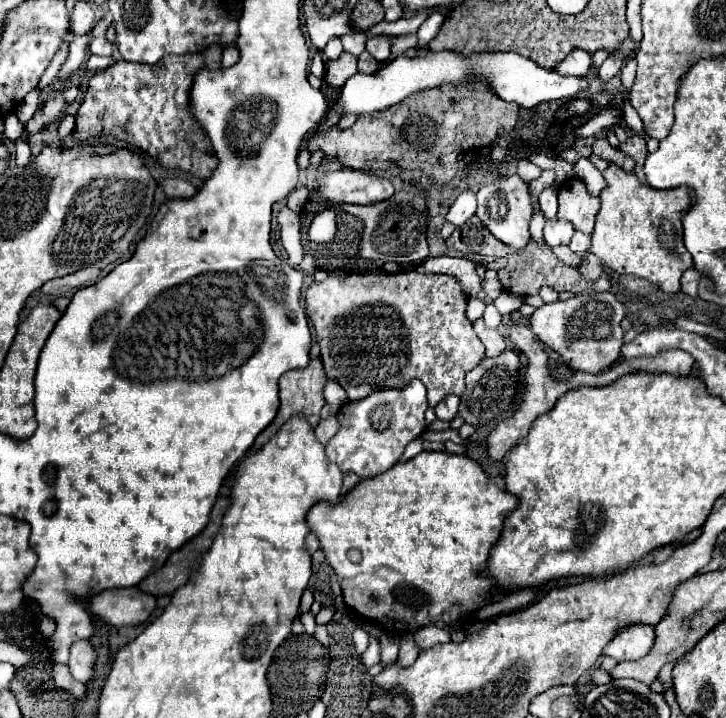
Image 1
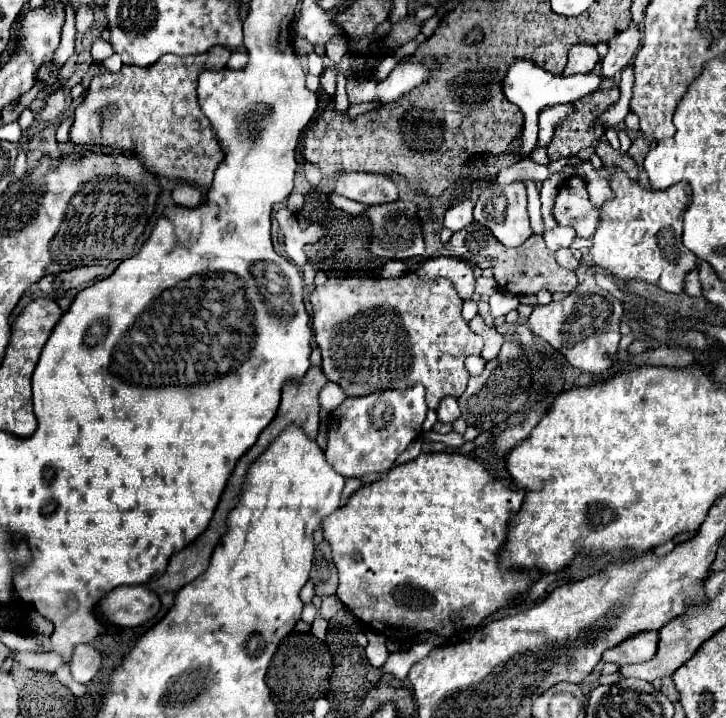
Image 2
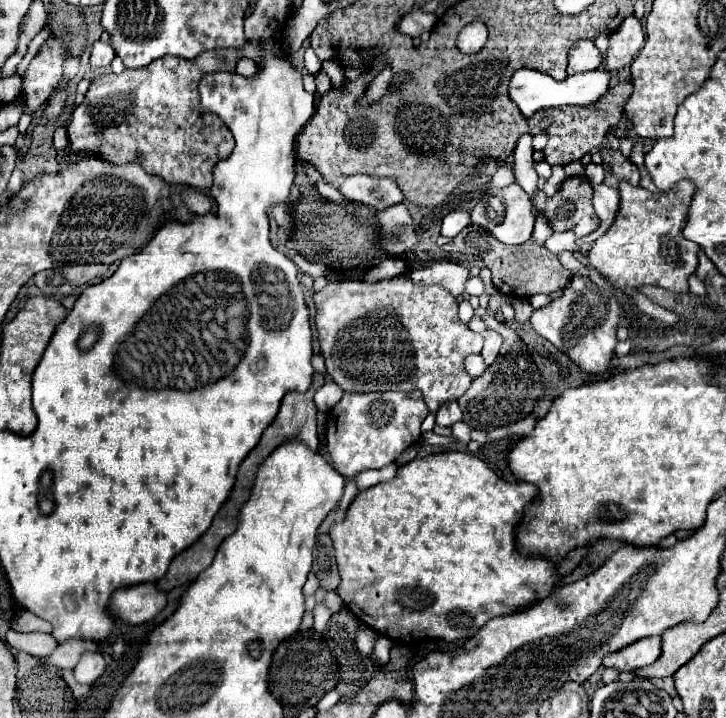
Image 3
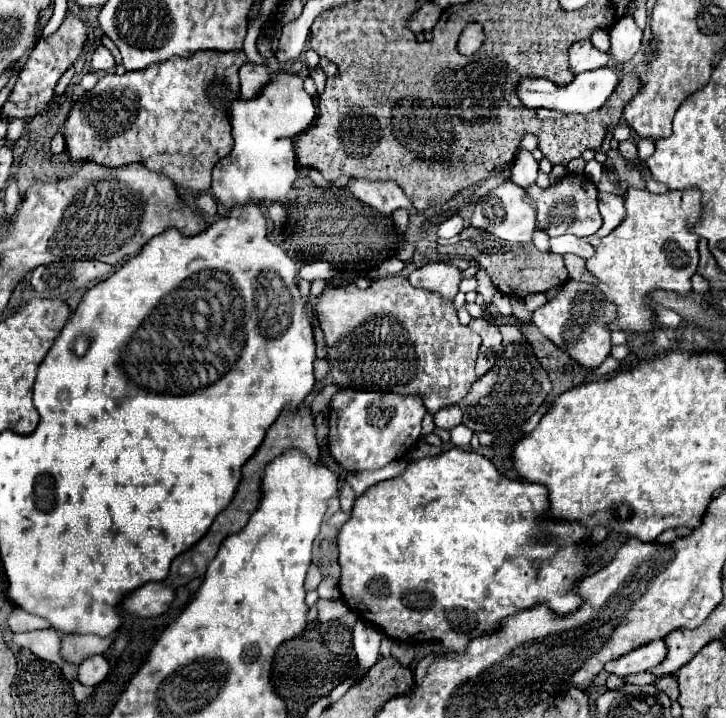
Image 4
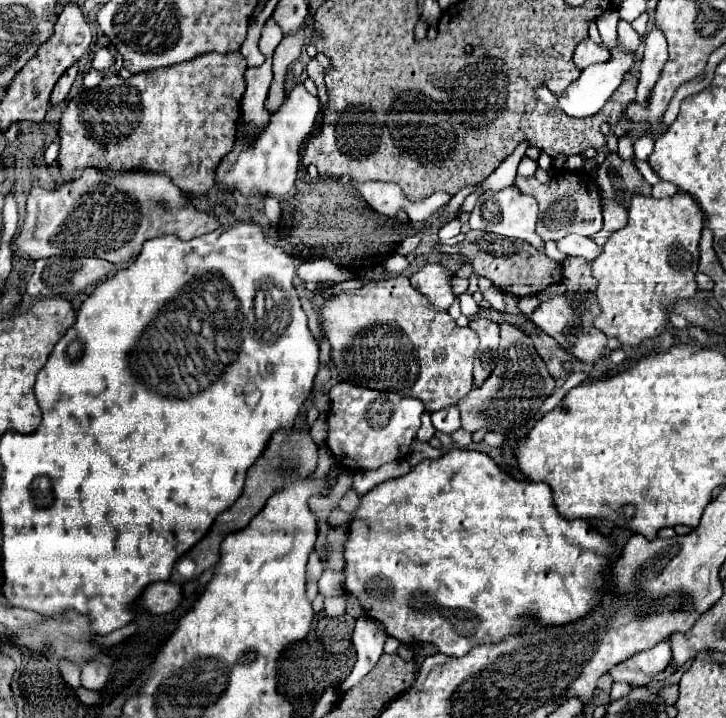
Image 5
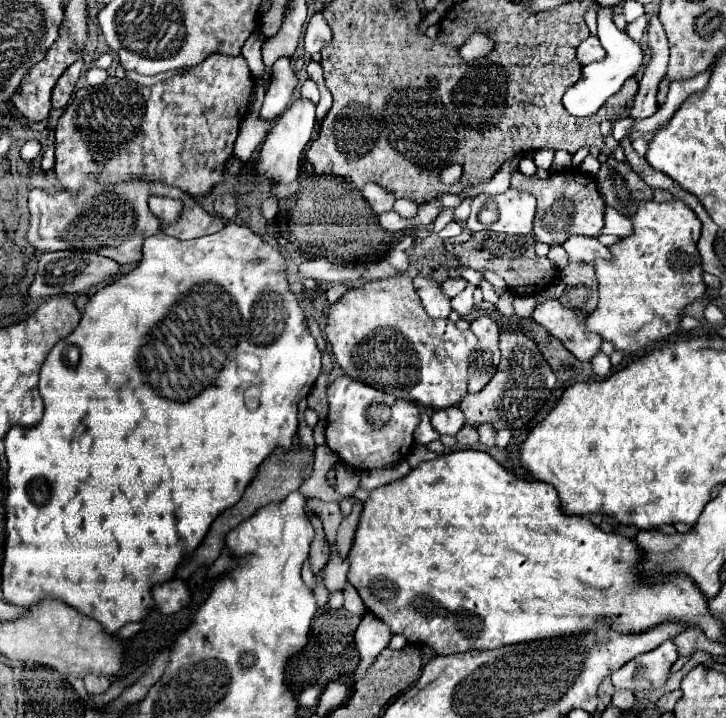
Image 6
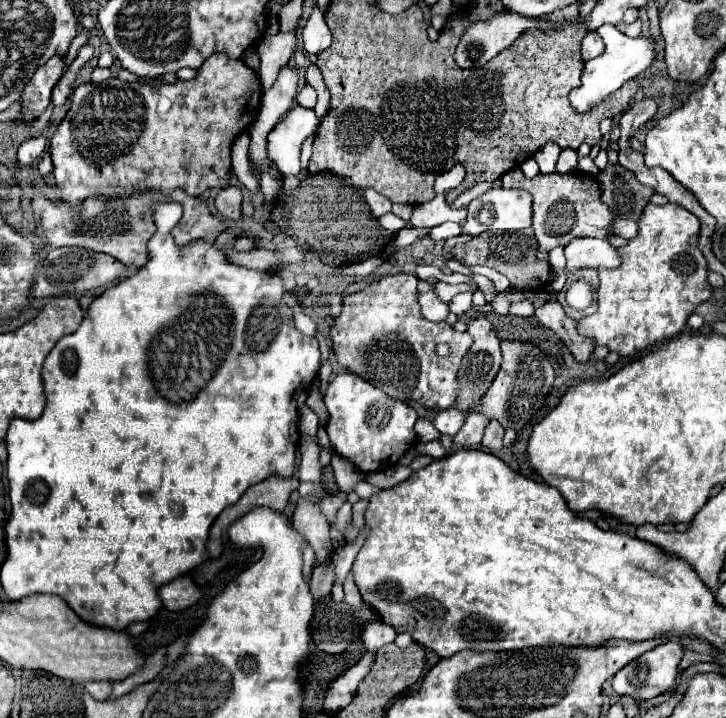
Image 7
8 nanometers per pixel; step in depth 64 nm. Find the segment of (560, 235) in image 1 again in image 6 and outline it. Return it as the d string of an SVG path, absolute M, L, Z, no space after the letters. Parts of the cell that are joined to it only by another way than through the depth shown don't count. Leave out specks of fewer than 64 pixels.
M570 236L570 240L566 240L562 244L562 248L566 250L570 260L580 260L580 262L588 262L588 264L592 264L598 258L610 258L608 248L602 246L596 238Z

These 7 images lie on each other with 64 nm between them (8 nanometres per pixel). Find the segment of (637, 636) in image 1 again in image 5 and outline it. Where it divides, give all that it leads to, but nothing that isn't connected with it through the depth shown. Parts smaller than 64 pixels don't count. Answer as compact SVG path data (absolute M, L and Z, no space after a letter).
M668 640L656 644L656 648L638 652L636 656L616 664L616 668L610 668L610 676L620 682L628 682L632 686L646 686L648 678L662 672L672 658L672 650Z

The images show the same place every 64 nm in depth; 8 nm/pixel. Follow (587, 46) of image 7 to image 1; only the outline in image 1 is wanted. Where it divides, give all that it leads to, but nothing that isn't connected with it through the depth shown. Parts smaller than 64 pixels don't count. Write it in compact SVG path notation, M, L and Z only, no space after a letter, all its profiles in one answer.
M572 50L564 60L562 64L556 64L554 70L560 74L560 76L586 76L590 72L590 60L592 56L584 50Z

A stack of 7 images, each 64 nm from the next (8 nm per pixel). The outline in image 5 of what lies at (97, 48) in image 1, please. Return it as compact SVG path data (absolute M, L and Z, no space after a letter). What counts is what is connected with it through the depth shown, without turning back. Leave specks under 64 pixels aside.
M100 48L96 54L94 54L94 60L92 60L92 66L96 68L96 70L108 70L108 68L112 68L112 64L114 64L114 56L110 54L110 50L108 48Z

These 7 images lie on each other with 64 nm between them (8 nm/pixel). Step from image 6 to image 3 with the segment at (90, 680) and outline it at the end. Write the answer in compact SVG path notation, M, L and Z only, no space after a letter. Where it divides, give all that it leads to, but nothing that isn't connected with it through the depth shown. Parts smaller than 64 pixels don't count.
M84 652L80 656L80 662L74 668L74 676L80 684L92 684L106 668L106 662L102 654L98 652Z

